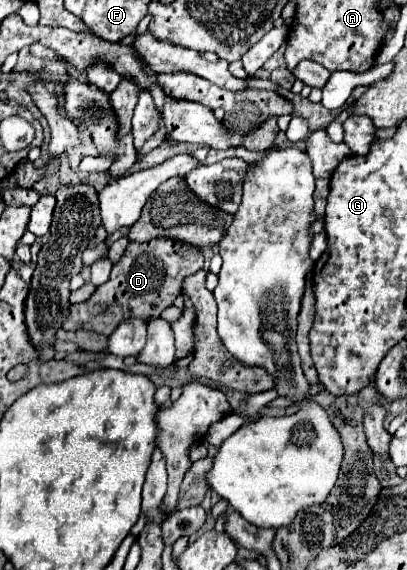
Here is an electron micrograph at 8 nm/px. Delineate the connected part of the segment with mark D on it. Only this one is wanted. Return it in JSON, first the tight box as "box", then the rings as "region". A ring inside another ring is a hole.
{"box":[64,238,204,336],"region":[[[154,238],[150,242],[130,242],[124,256],[120,258],[120,262],[112,268],[112,276],[106,284],[98,286],[96,292],[92,294],[90,300],[82,302],[82,304],[74,304],[70,308],[70,316],[64,322],[64,330],[92,330],[98,334],[106,334],[110,336],[110,332],[114,332],[114,328],[118,326],[118,322],[124,322],[126,318],[140,318],[144,322],[148,322],[150,318],[158,318],[160,312],[168,306],[172,306],[174,298],[180,294],[182,288],[182,280],[194,272],[198,272],[204,264],[204,256],[198,250],[198,246],[186,246],[184,242],[174,242],[174,238]]]}

